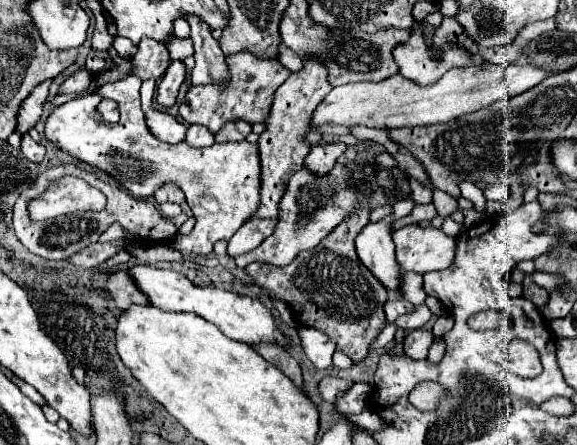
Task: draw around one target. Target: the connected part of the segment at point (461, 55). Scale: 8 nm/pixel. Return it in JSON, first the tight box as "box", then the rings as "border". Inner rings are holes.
{"box":[393,21,487,87],"border":[[[415,21],[413,27],[411,27],[411,35],[405,43],[399,43],[393,51],[393,57],[395,57],[395,63],[399,65],[399,73],[423,87],[439,81],[439,77],[443,77],[449,69],[453,67],[485,67],[487,63],[483,63],[483,59],[475,57],[473,53],[469,53],[465,47],[459,47],[459,43],[447,43],[445,47],[439,47],[439,49],[433,49],[431,43],[427,43],[425,39],[425,27],[423,27],[423,21]]]}

